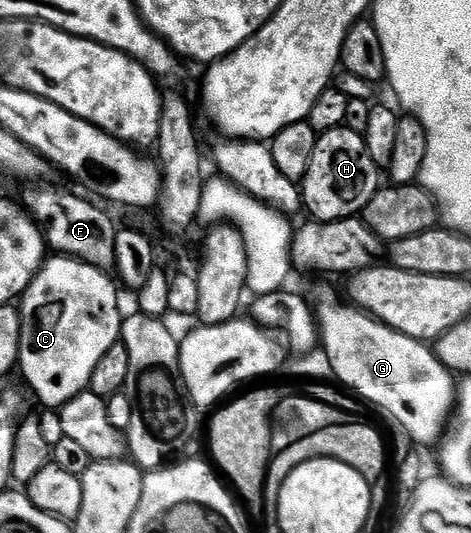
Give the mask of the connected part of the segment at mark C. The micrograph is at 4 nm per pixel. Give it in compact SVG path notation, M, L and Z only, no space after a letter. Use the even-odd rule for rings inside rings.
M55 254L39 269L39 273L21 297L19 317L23 321L17 368L18 371L23 371L28 386L35 391L35 396L44 404L44 409L58 410L77 394L88 391L93 370L97 370L97 362L101 362L109 346L120 343L125 312L119 309L120 289L116 281L111 281L107 275L104 269L94 268L83 260Z

